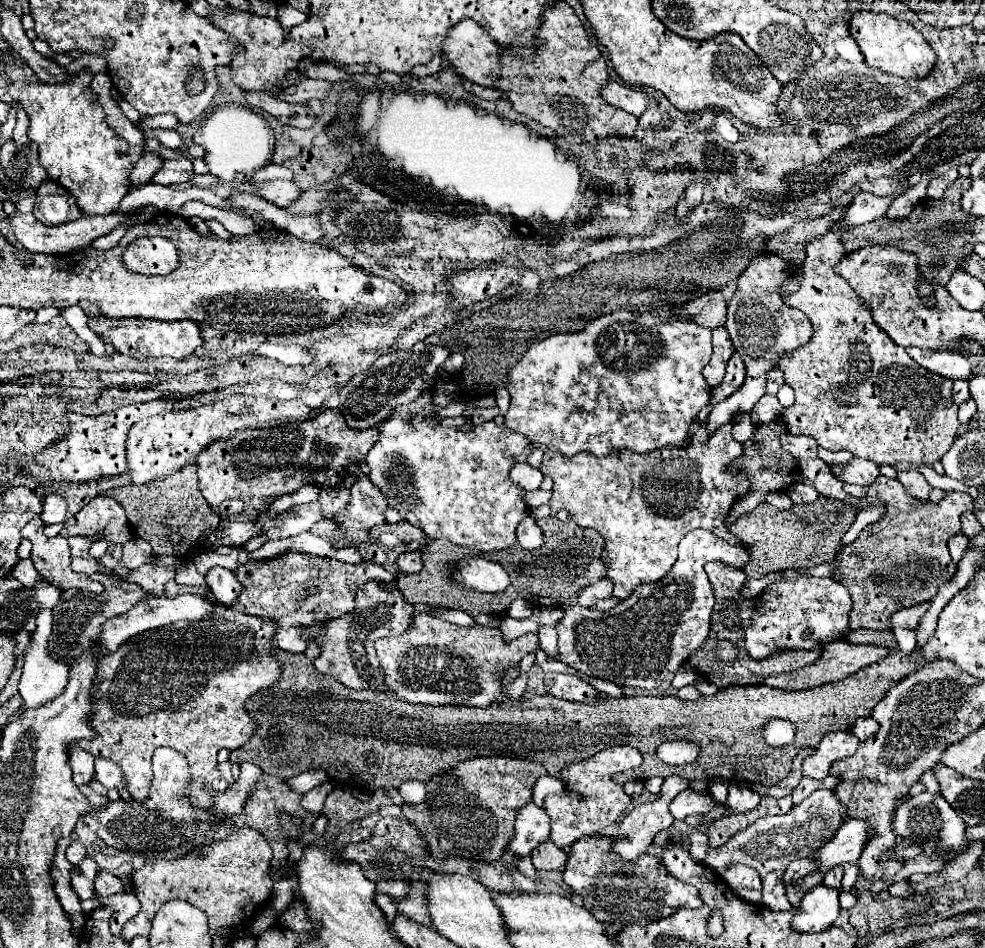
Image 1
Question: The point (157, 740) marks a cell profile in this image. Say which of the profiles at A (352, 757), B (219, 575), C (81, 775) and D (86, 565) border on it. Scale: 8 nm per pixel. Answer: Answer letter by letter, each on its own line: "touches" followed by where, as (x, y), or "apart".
A: touches (254, 694)
B: touches (225, 606)
C: touches (85, 750)
D: apart

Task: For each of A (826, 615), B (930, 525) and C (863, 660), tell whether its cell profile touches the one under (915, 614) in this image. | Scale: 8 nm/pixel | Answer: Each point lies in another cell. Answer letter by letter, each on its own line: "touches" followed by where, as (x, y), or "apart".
A: apart
B: touches (904, 608)
C: apart

